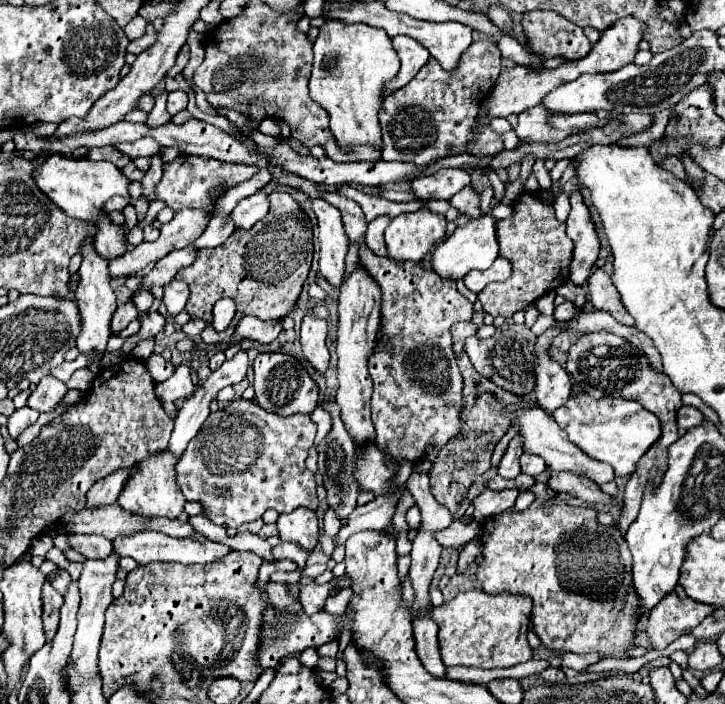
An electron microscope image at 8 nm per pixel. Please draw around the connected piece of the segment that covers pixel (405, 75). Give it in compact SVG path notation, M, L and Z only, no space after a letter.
M409 35L393 37L393 47L401 59L401 69L397 73L397 79L393 79L387 85L387 91L397 91L403 85L407 85L413 79L413 75L419 71L419 67L423 67L423 63L427 63L427 59L431 57L427 47L415 43L415 39L409 39Z

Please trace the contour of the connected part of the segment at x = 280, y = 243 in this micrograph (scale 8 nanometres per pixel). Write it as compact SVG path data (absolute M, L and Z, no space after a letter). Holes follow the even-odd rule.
M287 191L269 195L269 213L251 229L237 229L215 249L199 249L191 267L177 271L175 279L185 281L191 289L187 313L191 319L203 319L207 327L201 333L205 343L219 343L233 335L235 323L243 315L255 315L263 321L279 321L297 309L303 283L309 275L313 259L313 233L307 215ZM221 297L231 297L237 303L237 313L225 331L213 329L213 305Z

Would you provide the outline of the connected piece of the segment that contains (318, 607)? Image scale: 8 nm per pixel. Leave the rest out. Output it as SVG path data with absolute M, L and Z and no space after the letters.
M346 575L337 578L334 577L327 585L319 585L319 583L311 583L311 585L299 585L301 589L301 601L303 601L303 609L307 615L315 615L319 611L323 611L325 607L325 599L329 597L332 586L339 579L348 578Z

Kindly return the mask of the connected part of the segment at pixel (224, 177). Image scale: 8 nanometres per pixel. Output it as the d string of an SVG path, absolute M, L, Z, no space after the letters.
M179 155L177 159L173 159L171 163L165 165L163 177L161 177L159 185L155 187L155 195L159 201L163 201L173 211L179 211L185 207L207 209L209 205L213 205L211 187L221 187L223 191L227 191L229 187L235 187L235 185L251 179L257 171L259 171L259 167L251 167L251 165L243 165L243 163L223 163L219 159L203 159L197 155Z

